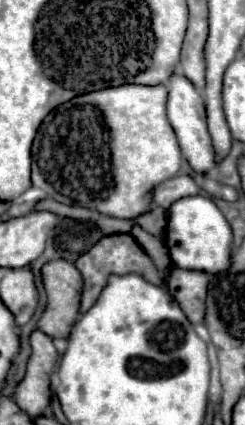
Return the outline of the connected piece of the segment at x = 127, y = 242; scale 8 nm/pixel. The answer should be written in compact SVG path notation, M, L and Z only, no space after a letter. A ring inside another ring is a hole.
M110 234L100 238L88 252L84 252L74 266L80 270L82 280L84 280L84 288L80 294L80 312L86 312L86 308L90 308L90 304L94 304L94 300L98 298L98 292L102 290L102 284L106 284L106 276L110 274L142 274L148 282L160 286L162 278L158 274L158 270L154 268L152 260L146 256L146 252L140 248L140 244L130 236L130 234Z

